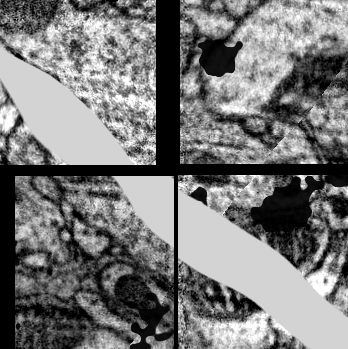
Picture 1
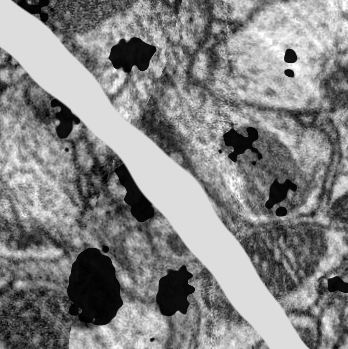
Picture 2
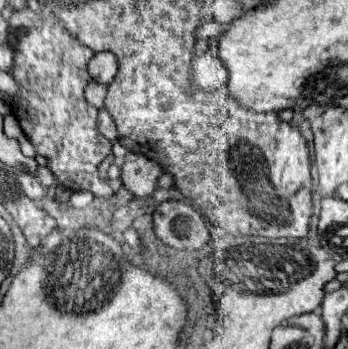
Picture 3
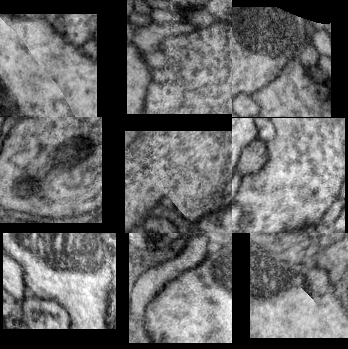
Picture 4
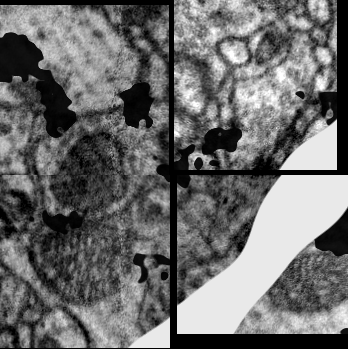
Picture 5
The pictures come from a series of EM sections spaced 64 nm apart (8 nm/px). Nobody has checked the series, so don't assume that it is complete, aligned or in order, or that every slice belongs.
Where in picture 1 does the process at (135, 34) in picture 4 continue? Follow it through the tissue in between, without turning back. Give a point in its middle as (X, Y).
(217, 25)

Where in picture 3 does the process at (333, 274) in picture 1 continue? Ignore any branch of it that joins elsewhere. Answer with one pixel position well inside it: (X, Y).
(338, 300)

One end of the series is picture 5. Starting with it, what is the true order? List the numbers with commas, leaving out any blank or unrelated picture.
5, 2, 3, 4, 1

